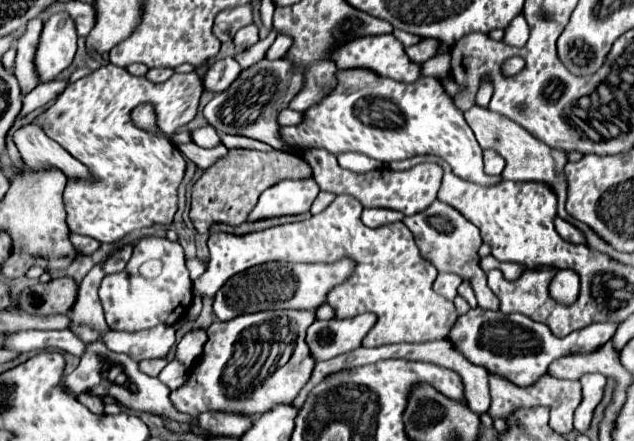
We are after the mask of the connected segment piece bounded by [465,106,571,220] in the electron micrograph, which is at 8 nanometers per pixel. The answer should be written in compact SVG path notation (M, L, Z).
M469 108L465 112L465 120L469 124L469 128L473 130L479 146L483 150L497 150L507 166L503 170L503 178L505 180L535 180L535 182L547 182L551 186L551 190L555 192L557 200L559 200L559 206L557 206L557 214L563 218L563 220L569 220L571 216L565 212L565 200L567 200L567 182L565 182L565 174L563 174L563 166L567 162L567 154L561 152L561 150L553 150L549 146L545 146L543 142L535 140L525 128L521 128L519 124L511 122L509 118L497 114L497 112L491 112L487 108Z

